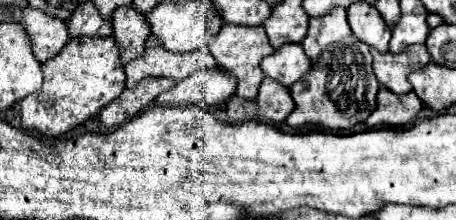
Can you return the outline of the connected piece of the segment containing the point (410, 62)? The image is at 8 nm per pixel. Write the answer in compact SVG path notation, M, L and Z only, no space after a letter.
M412 45L404 53L398 53L398 55L372 51L372 57L374 57L372 69L380 85L390 89L396 95L410 93L412 85L408 81L408 75L412 71L418 71L430 61L430 55L424 45Z

